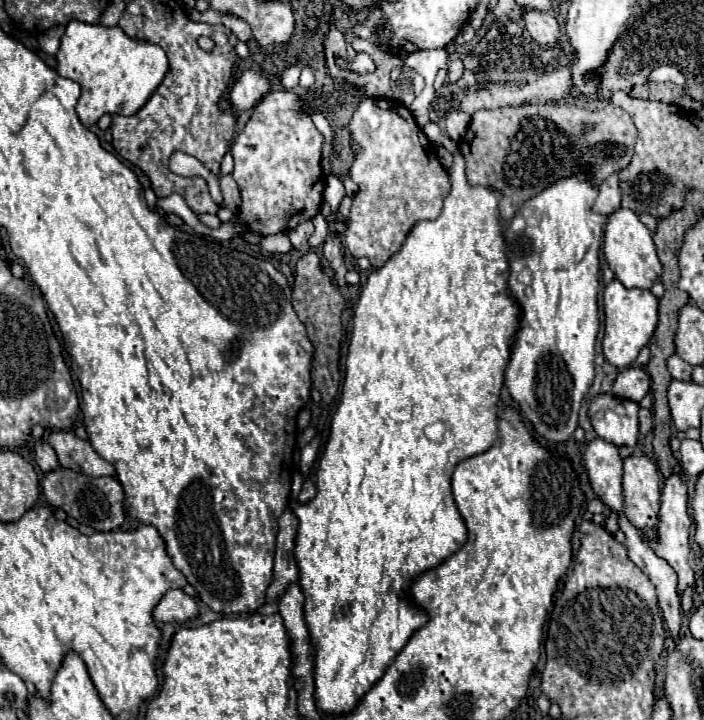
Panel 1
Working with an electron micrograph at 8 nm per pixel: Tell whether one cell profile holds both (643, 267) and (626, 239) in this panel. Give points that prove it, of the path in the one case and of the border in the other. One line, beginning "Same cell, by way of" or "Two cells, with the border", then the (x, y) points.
Same cell, by way of (638, 260)

